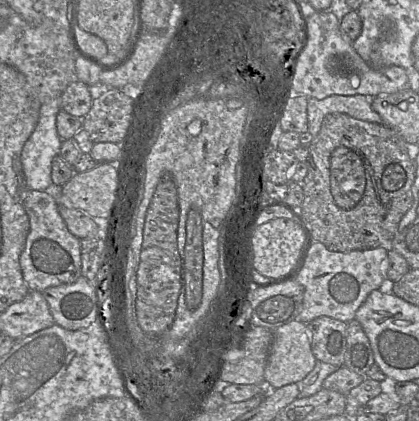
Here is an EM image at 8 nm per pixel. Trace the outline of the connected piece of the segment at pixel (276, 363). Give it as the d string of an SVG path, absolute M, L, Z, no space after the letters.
M291 321L274 331L267 365L266 385L281 388L302 381L315 367L307 324Z

